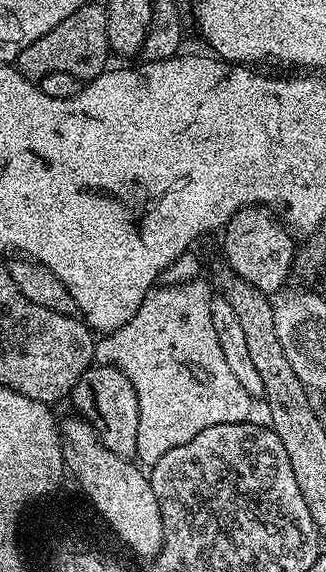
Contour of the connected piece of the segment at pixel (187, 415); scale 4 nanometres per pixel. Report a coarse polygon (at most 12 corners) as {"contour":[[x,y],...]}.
{"contour":[[203,278],[156,286],[95,359],[137,394],[143,466],[248,419]]}

